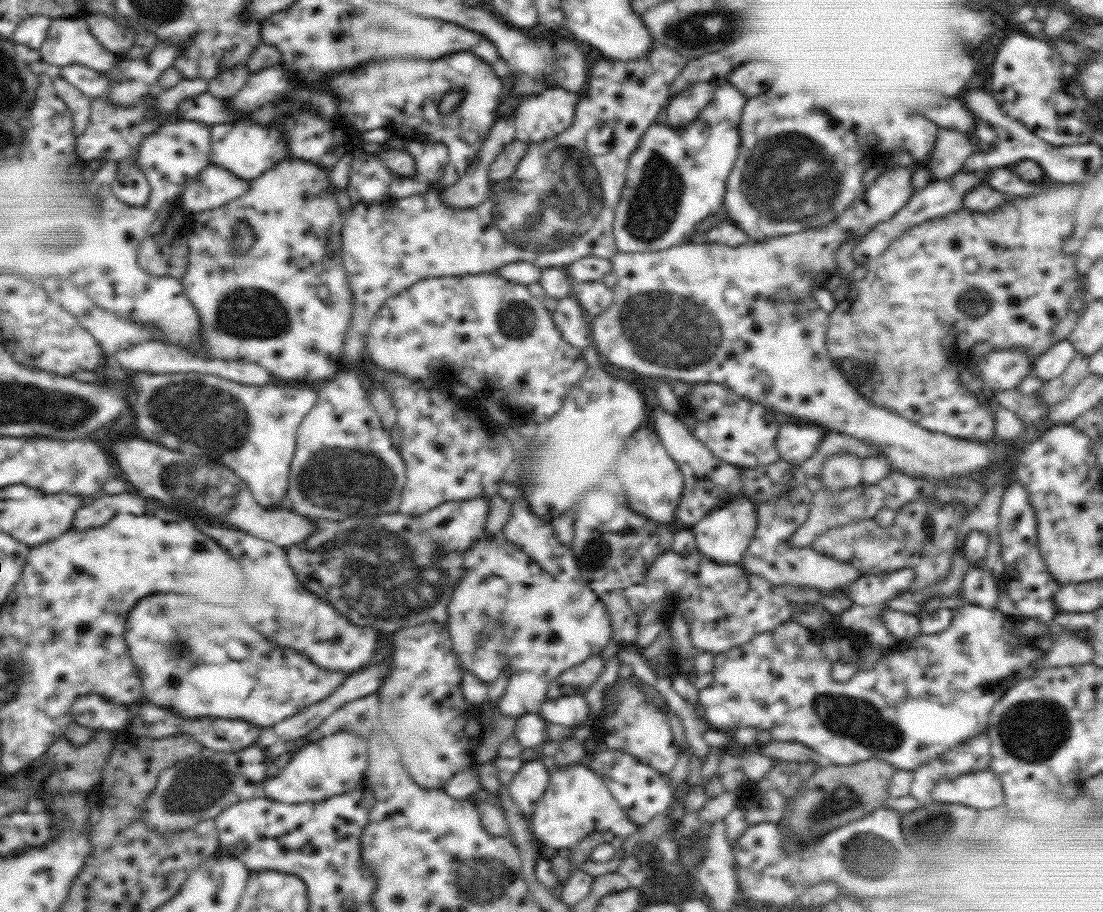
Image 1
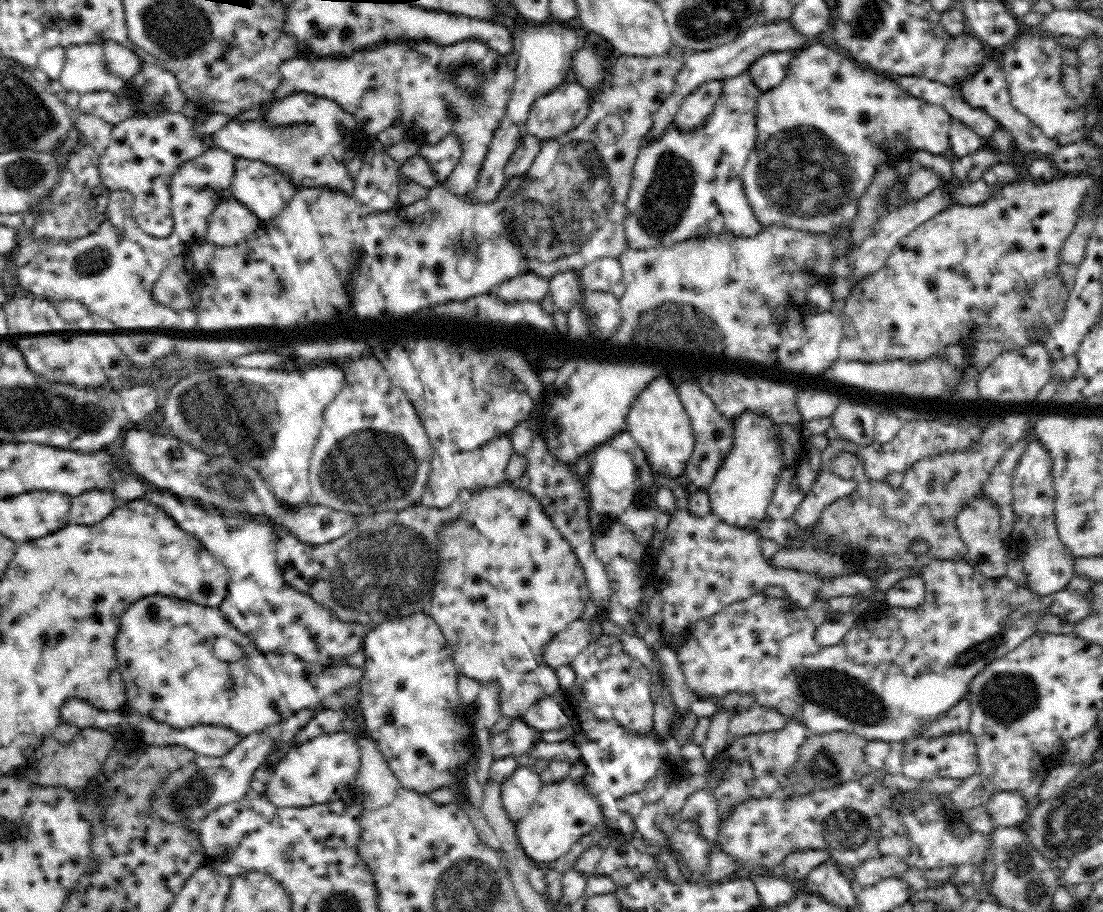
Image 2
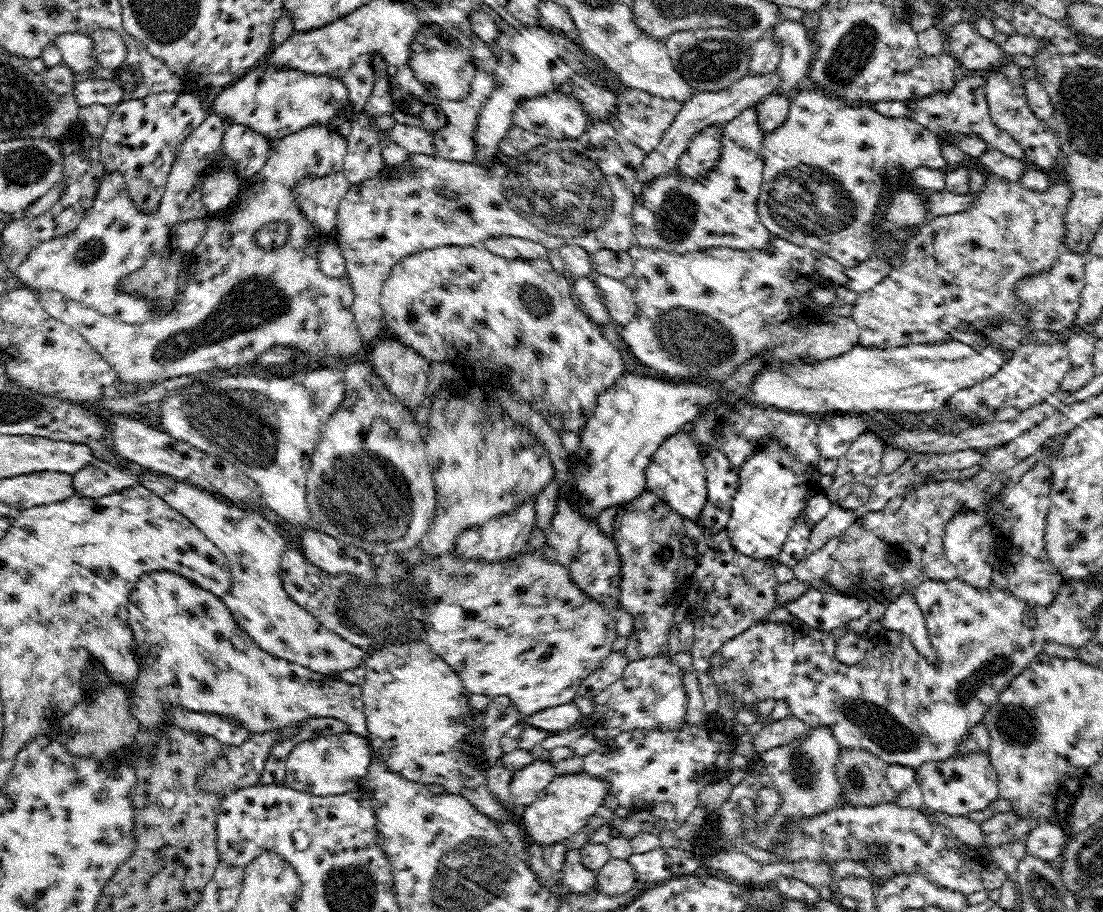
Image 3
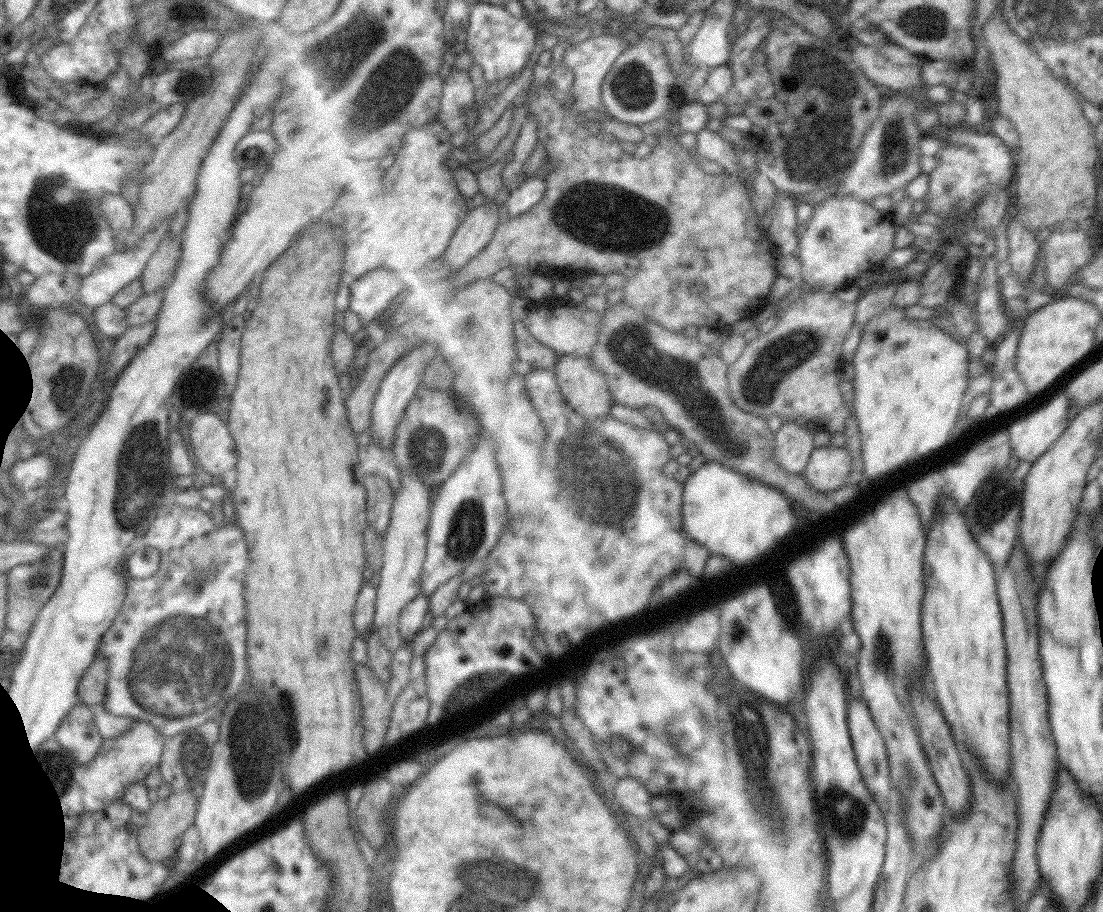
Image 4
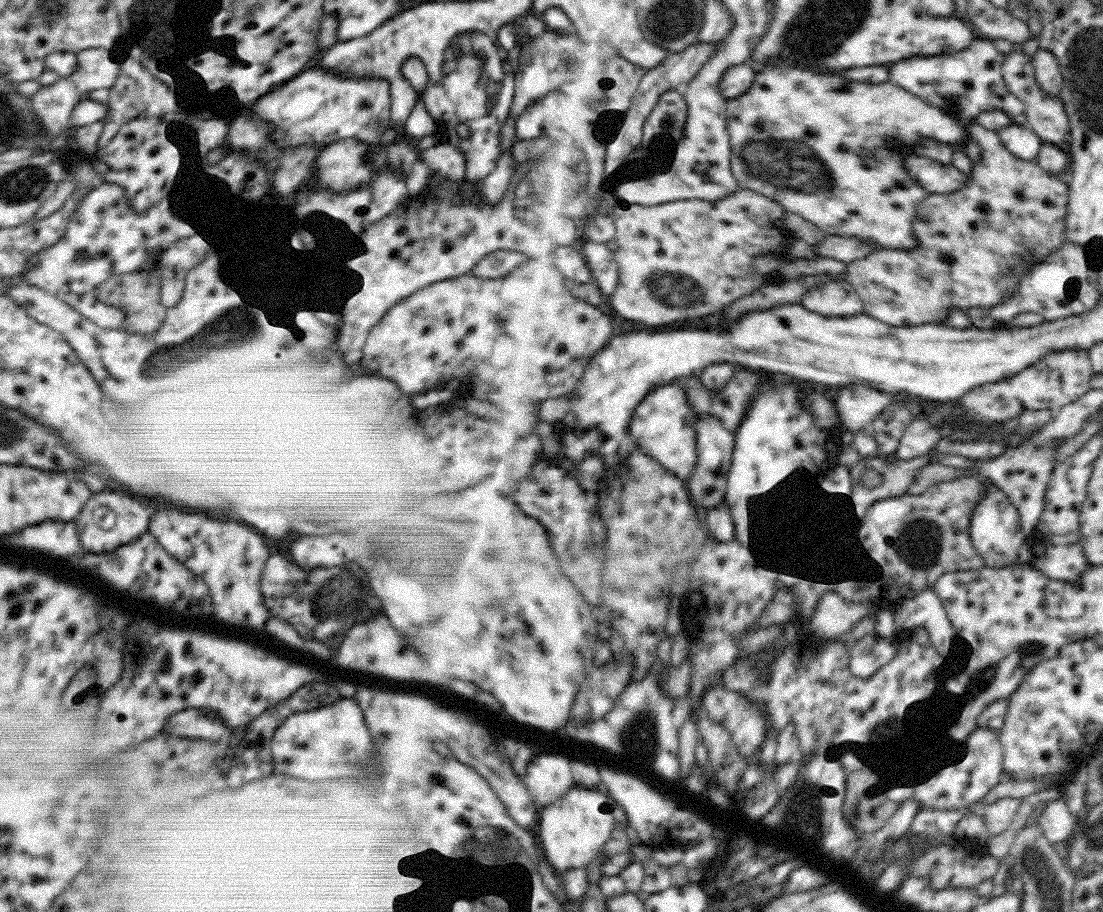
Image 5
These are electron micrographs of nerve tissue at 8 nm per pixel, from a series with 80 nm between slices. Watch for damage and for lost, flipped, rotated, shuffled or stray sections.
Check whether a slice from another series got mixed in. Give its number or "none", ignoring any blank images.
4

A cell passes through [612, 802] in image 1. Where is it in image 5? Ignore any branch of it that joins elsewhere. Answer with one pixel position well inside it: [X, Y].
[574, 834]

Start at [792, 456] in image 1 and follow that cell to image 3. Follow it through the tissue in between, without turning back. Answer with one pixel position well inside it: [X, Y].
[835, 437]

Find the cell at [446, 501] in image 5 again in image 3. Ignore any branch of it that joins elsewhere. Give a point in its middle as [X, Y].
[506, 539]

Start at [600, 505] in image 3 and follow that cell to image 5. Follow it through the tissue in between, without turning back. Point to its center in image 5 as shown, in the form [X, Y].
[938, 363]

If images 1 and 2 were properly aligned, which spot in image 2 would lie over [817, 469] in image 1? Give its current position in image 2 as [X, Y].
[830, 432]

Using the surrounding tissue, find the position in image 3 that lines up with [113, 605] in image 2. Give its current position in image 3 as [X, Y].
[123, 571]

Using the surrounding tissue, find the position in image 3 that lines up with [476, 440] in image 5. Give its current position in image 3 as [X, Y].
[508, 440]

